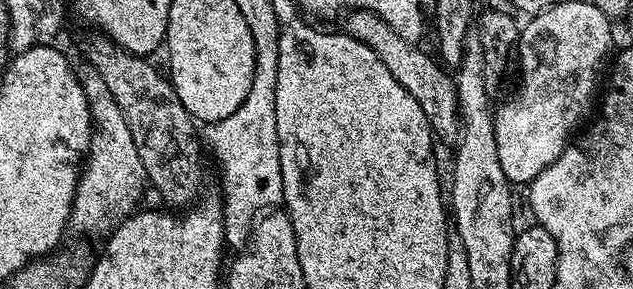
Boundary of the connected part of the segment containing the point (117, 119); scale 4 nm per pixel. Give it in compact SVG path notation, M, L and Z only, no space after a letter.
M89 65L85 67L84 70L80 70L79 77L81 88L87 97L89 115L93 118L93 136L89 138L89 150L77 178L69 222L72 230L93 235L105 226L108 228L120 217L128 216L134 210L133 205L140 197L141 190L145 190L145 199L149 202L146 204L150 208L160 208L163 200L155 188L147 186L143 161L139 161L131 129L127 125L125 114L119 109L115 97L111 95L111 89L101 91L101 87L105 84L103 77L97 75L96 68Z

